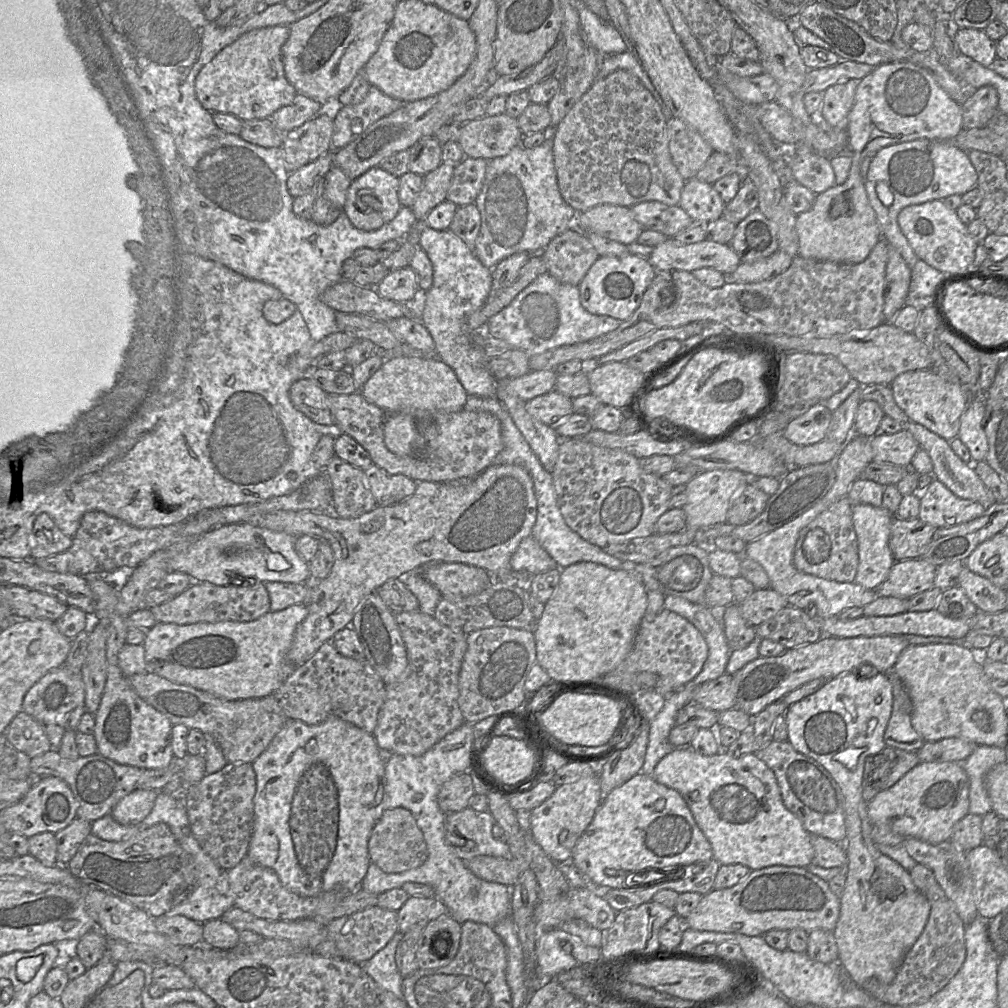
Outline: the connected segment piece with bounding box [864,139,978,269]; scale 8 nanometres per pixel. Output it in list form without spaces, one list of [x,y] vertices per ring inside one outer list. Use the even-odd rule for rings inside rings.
[[[917,139],[890,145],[877,151],[869,166],[864,184],[882,238],[901,254],[912,269],[918,257],[898,225],[899,212],[910,205],[942,200],[951,195],[963,195],[977,187],[977,182],[977,172],[967,151],[951,142]]]

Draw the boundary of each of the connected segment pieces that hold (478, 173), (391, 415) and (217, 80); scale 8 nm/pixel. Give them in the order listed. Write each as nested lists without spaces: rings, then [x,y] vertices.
[[[464,157],[455,165],[446,200],[457,206],[475,203],[486,175],[487,160]]]
[[[396,357],[386,359],[359,392],[387,415],[383,431],[386,447],[398,456],[413,455],[424,450],[416,419],[437,412],[458,412],[464,409],[467,392],[455,372],[438,357]]]
[[[290,25],[253,29],[224,47],[198,73],[197,99],[211,113],[232,114],[241,121],[267,119],[292,102],[297,92],[285,76],[281,47],[290,35]]]

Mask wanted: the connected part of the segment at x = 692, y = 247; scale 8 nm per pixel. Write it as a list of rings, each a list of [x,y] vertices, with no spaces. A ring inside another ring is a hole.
[[[673,238],[653,248],[649,263],[657,272],[687,271],[712,268],[724,275],[731,274],[741,263],[730,244],[703,240],[693,244],[681,244]]]

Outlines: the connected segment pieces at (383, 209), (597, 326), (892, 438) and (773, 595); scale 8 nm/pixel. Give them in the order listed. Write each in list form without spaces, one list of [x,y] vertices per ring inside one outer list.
[[[373,167],[353,180],[348,188],[343,212],[346,213],[354,227],[363,231],[374,231],[390,222],[398,214],[401,204],[398,198],[399,177]]]
[[[549,273],[539,275],[486,323],[487,334],[509,347],[524,351],[528,356],[576,343],[586,342],[607,334],[622,323],[616,318],[591,314],[580,302],[579,288],[557,281]]]
[[[903,429],[895,434],[877,433],[870,440],[872,461],[906,468],[910,468],[910,463],[920,448],[912,434]]]
[[[772,588],[755,590],[739,604],[742,616],[753,627],[774,617],[786,606],[787,600]]]

